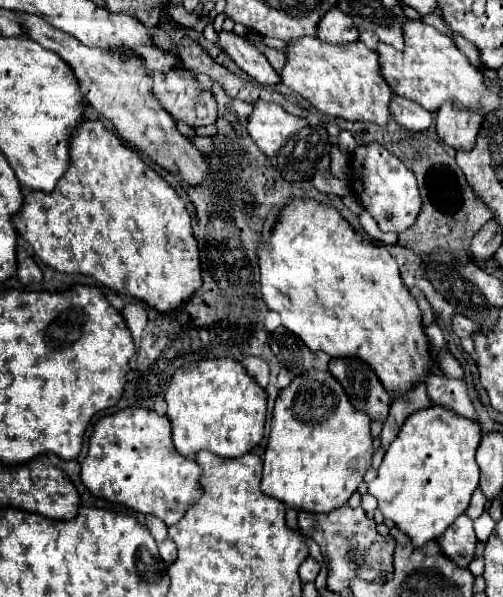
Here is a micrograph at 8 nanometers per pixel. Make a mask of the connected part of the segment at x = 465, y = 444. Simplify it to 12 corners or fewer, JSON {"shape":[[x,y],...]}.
{"shape":[[417,410],[369,494],[413,546],[479,486],[479,422]]}

